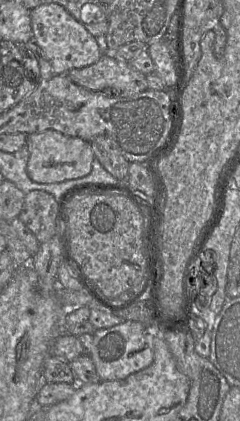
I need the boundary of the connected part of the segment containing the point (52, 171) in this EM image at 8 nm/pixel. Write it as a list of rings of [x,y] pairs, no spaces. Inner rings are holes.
[[[53,129],[27,135],[29,160],[28,176],[37,183],[59,183],[87,176],[95,159],[90,142],[79,137],[65,135]]]

